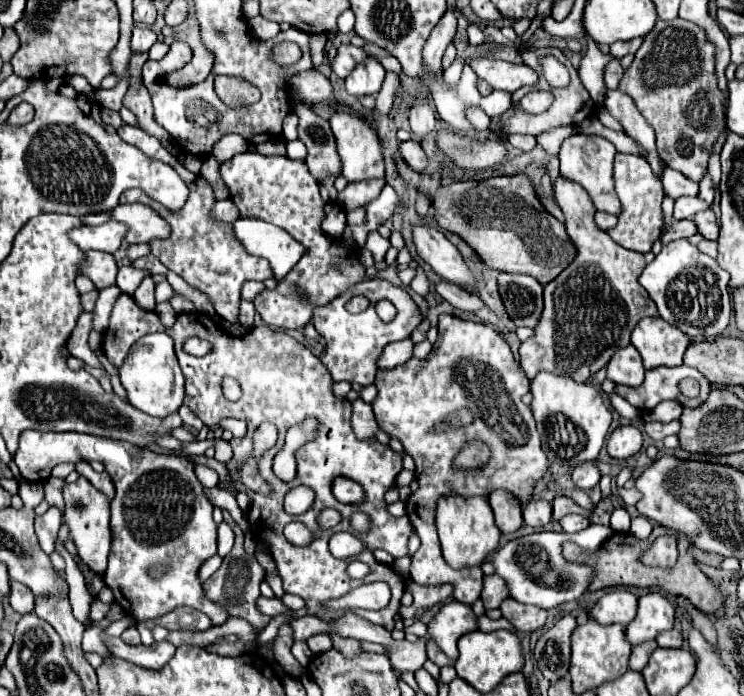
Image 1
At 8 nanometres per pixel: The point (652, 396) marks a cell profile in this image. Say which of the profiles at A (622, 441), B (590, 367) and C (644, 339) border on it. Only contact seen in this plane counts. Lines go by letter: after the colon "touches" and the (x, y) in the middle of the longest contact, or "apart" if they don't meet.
A: apart
B: apart
C: touches (664, 366)

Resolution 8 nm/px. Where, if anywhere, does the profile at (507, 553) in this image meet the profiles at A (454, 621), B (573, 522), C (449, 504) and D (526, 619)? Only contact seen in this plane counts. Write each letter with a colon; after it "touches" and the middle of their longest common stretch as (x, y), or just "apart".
A: apart
B: touches (577, 530)
C: touches (493, 553)
D: touches (530, 604)

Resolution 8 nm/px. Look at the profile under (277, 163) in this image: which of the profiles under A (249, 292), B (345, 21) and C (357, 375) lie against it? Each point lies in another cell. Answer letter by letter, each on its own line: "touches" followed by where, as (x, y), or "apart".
A: touches (258, 294)
B: apart
C: touches (335, 296)

